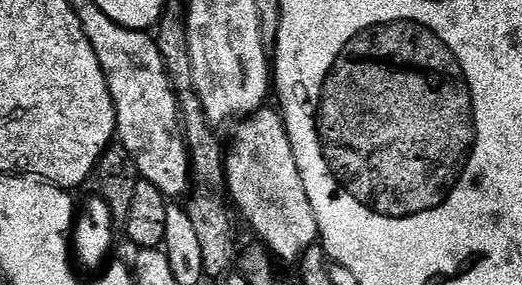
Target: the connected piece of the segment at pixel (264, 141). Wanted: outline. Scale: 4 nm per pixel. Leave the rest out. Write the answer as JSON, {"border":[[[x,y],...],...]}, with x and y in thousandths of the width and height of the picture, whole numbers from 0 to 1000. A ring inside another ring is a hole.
{"border":[[[519,375],[496,382],[492,396],[466,414],[450,442],[452,470],[444,481],[444,512],[441,505],[435,512],[429,568],[433,677],[441,705],[444,691],[443,716],[446,723],[452,716],[460,730],[460,747],[475,772],[477,796],[508,846],[504,856],[511,884],[523,905],[538,902],[544,916],[567,923],[596,860],[607,856],[613,828],[609,768],[602,768],[602,726],[594,726],[594,684],[586,684],[586,656],[579,642],[579,614],[563,558],[544,414],[527,379],[521,382]]]}

